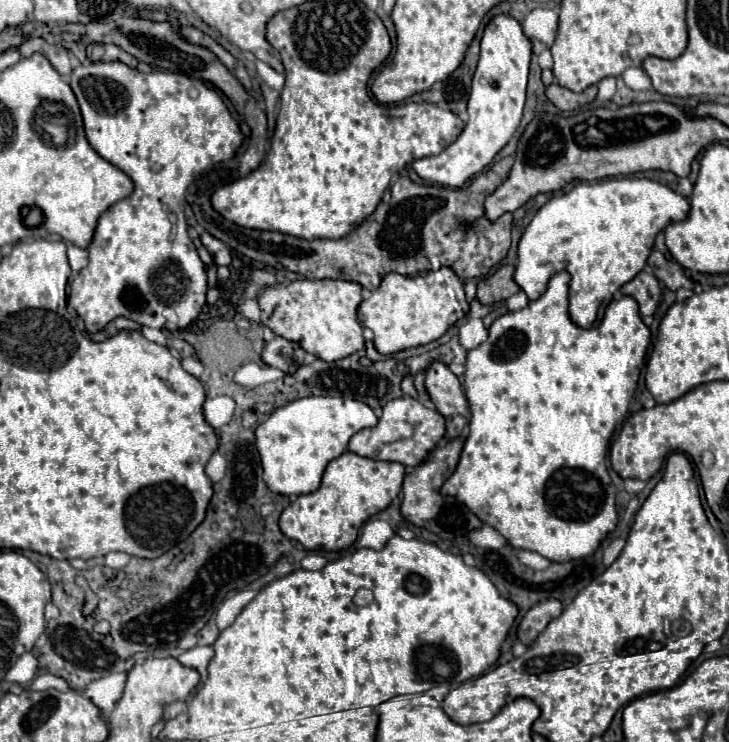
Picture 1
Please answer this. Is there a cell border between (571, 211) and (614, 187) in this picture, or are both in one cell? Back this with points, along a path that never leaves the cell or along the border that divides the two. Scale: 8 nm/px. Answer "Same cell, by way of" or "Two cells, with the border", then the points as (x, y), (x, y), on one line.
Same cell, by way of (601, 211), (599, 201)

